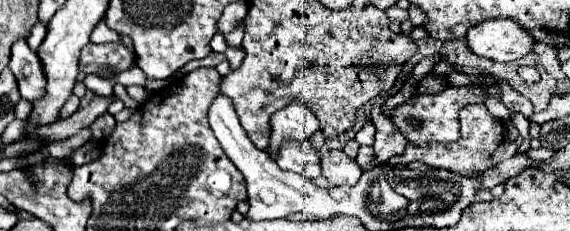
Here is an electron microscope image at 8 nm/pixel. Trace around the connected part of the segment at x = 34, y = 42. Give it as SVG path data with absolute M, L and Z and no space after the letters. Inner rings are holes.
M38 19L31 29L31 33L27 38L27 43L31 50L36 51L41 45L47 34L47 26Z

